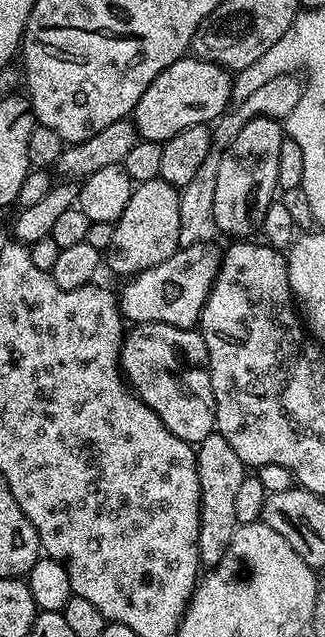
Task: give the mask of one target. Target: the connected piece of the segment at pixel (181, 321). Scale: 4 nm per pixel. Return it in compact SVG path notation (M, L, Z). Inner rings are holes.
M205 241L194 246L179 248L164 263L135 273L120 292L120 308L123 318L130 323L168 323L181 329L195 328L202 320L202 312L208 303L208 295L214 290L218 268L222 265L220 249Z

